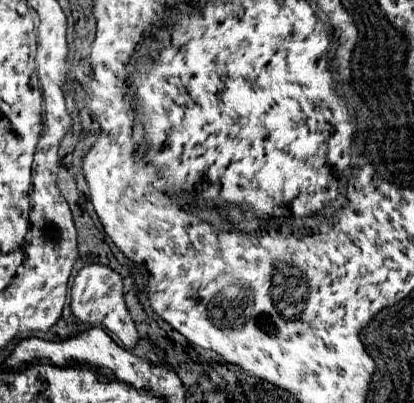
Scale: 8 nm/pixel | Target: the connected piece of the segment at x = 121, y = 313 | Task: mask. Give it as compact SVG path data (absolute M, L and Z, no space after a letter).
M87 263L83 265L83 269L77 273L73 289L71 289L71 313L77 321L83 323L91 323L95 327L107 329L109 333L117 335L121 339L121 343L129 349L133 349L139 341L139 333L137 333L137 325L131 319L125 301L123 301L123 283L121 283L121 275L115 273L113 269L99 265L99 263Z

